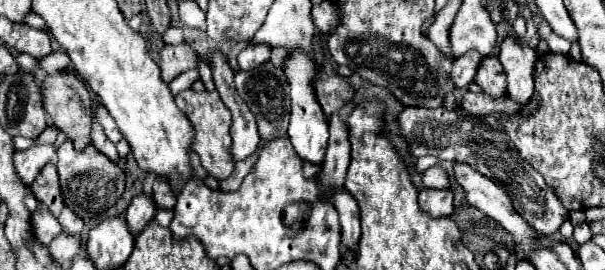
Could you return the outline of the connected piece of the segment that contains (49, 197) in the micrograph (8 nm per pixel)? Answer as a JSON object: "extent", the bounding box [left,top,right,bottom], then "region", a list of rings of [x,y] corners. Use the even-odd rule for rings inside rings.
{"extent":[31,163,63,217],"region":[[[53,163],[45,165],[41,169],[41,173],[37,175],[37,179],[31,183],[31,191],[33,195],[45,203],[49,207],[49,211],[57,217],[63,209],[63,195],[61,195],[61,185],[59,185],[59,175],[57,175],[57,167]]]}

